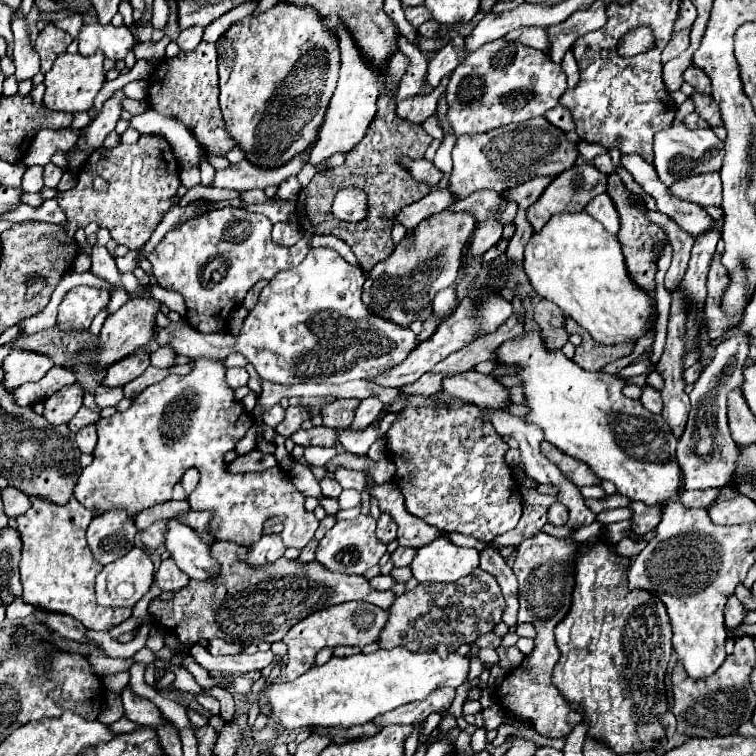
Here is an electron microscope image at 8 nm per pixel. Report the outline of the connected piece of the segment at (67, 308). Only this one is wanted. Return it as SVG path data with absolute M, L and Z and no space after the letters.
M77 287L59 305L59 331L85 331L93 317L109 305L109 291L97 287Z

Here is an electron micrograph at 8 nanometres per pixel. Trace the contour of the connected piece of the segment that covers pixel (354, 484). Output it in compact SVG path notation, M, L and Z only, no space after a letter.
M337 469L335 471L335 479L339 485L343 485L345 489L355 489L355 491L363 491L367 487L367 477L359 471L349 471L349 469Z

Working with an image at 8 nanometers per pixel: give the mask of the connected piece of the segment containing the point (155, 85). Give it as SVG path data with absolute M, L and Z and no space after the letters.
M201 41L193 51L179 53L173 59L163 61L149 79L149 105L151 109L183 121L197 141L203 145L207 155L225 155L235 149L237 143L227 135L225 123L219 111L219 89L217 89L217 49L215 43Z

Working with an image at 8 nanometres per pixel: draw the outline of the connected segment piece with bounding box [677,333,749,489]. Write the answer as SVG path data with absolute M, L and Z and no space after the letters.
M739 333L731 339L723 341L715 349L715 357L703 369L701 377L695 381L691 397L691 413L687 427L677 445L677 459L681 471L685 475L685 489L711 489L725 487L735 473L735 459L739 457L739 449L731 439L727 425L727 393L733 387L741 387L743 383L743 365L749 353L749 335Z

